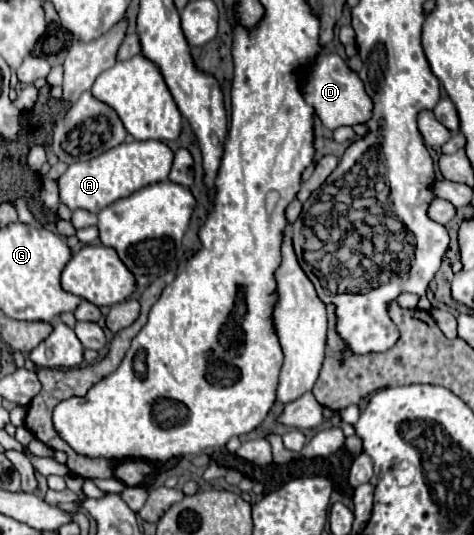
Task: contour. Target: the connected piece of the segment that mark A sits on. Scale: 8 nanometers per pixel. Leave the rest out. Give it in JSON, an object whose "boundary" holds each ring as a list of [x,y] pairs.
{"boundary":[[[163,141],[121,143],[91,161],[69,165],[67,171],[59,177],[59,199],[71,211],[87,209],[91,213],[99,213],[107,205],[135,193],[145,185],[165,181],[171,169],[171,161],[173,151]]]}

